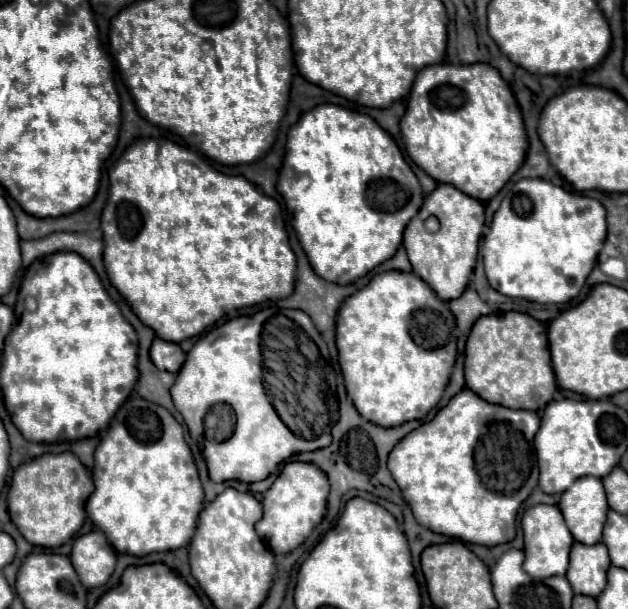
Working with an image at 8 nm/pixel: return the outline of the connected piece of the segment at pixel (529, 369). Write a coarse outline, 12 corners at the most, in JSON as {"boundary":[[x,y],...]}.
{"boundary":[[526,313],[478,319],[466,387],[538,411],[556,379],[546,327]]}

